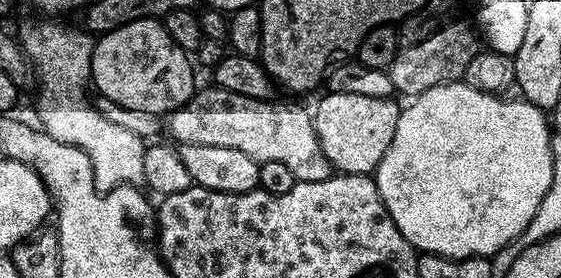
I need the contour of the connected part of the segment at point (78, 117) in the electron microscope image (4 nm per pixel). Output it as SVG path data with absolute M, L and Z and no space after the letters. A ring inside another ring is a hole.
M36 22L25 28L22 49L35 73L36 70L40 73L36 110L40 113L39 125L44 133L67 146L82 148L82 152L90 156L94 188L99 194L108 194L119 186L139 187L144 180L145 139L106 120L91 101L84 99L84 85L89 85L92 72L93 35L80 28L59 26L56 22Z

